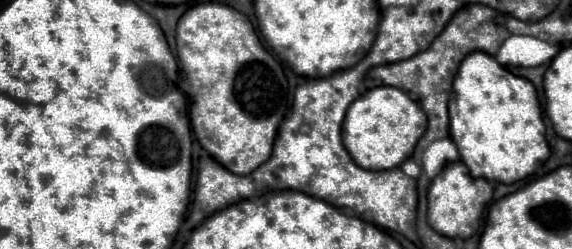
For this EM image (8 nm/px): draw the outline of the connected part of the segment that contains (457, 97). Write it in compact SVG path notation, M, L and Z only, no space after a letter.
M482 50L462 60L452 82L448 110L450 138L472 176L514 184L532 176L550 156L542 110L532 82L514 76Z

